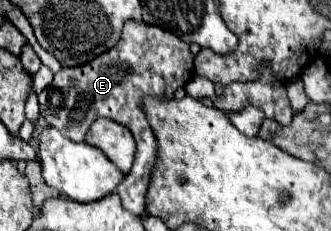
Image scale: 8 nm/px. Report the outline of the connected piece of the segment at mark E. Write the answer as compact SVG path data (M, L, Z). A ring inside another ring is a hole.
M127 21L123 27L121 41L95 57L93 61L79 67L65 67L55 73L53 83L47 87L47 95L39 95L43 119L67 135L71 141L83 141L91 123L99 117L113 119L125 125L135 137L136 151L129 175L119 183L119 195L123 207L135 215L145 211L145 193L149 177L157 161L157 137L149 121L145 121L143 99L161 97L171 99L173 93L193 77L193 55L189 45L169 31L143 21Z

